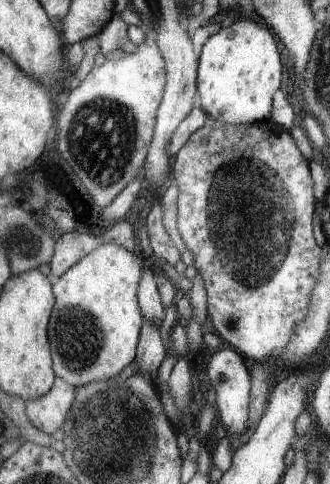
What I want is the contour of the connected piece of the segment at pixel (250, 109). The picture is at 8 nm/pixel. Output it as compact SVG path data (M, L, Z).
M232 20L231 25L221 28L218 33L211 35L204 44L200 55L198 68L198 94L201 107L209 116L225 124L253 125L259 121L269 120L273 90L277 90L281 80L281 62L275 40L268 27L263 28L253 20Z

